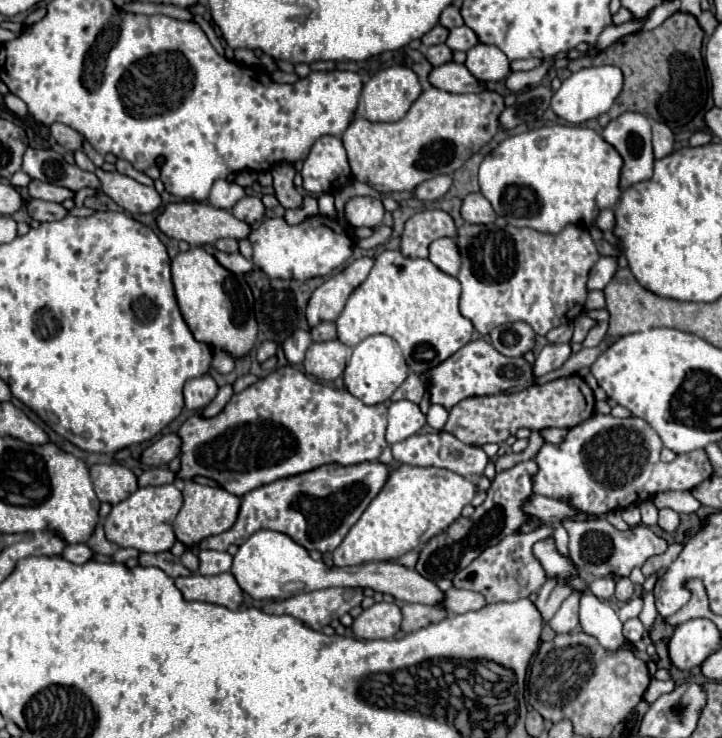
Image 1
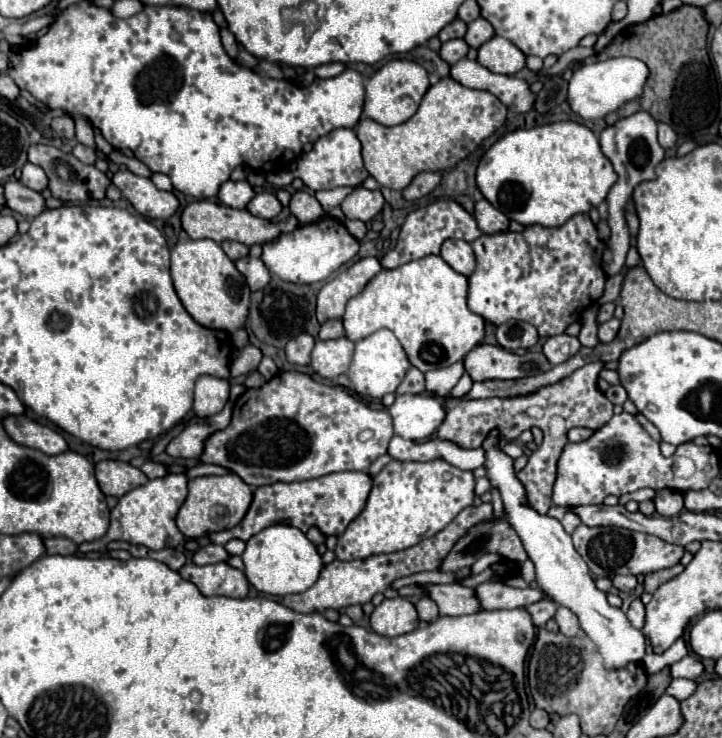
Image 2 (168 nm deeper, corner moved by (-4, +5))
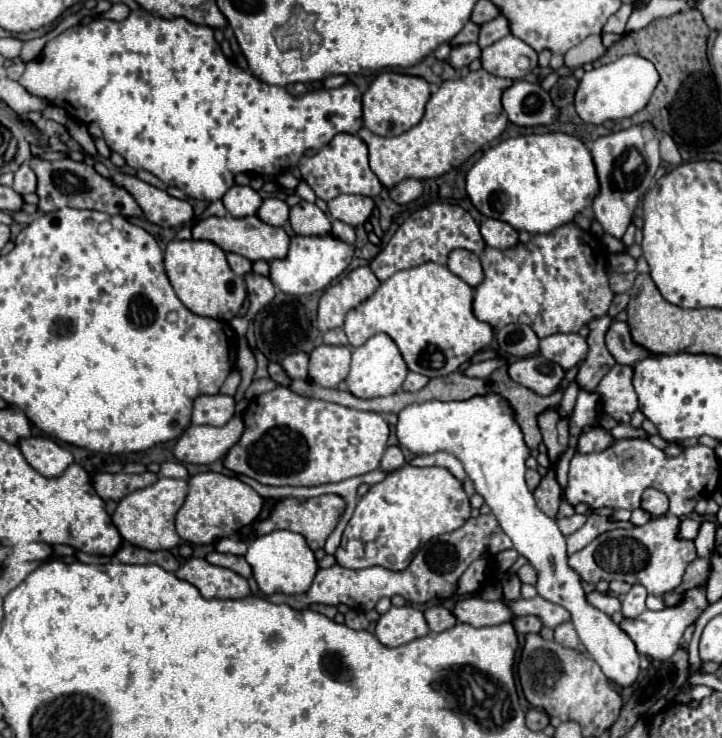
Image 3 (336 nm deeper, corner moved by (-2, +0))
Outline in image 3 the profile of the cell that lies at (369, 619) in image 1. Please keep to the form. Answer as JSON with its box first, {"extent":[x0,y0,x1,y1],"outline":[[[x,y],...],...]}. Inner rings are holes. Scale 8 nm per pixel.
{"extent":[376,607,428,647],"outline":[[[390,607],[376,623],[376,637],[386,647],[400,647],[428,635],[428,623],[418,607]]]}

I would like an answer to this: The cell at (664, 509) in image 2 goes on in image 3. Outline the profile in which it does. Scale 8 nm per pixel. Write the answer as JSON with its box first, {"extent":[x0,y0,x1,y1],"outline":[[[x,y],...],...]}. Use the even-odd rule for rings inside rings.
{"extent":[642,489,668,517],"outline":[[[646,489],[642,493],[642,509],[652,513],[652,517],[662,517],[668,511],[668,497],[656,489]]]}

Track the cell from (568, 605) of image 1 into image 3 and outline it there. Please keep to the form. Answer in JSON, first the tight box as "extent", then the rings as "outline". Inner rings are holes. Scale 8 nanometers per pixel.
{"extent":[554,623,580,649],"outline":[[[564,623],[564,625],[558,625],[554,629],[554,641],[562,647],[568,647],[568,649],[576,649],[580,645],[580,639],[576,635],[576,629],[572,623]]]}

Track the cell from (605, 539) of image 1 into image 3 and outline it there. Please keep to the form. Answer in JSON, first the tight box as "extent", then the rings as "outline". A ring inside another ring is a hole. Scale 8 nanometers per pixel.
{"extent":[568,517,696,597],"outline":[[[654,517],[648,525],[630,527],[630,529],[612,529],[596,537],[582,551],[570,555],[568,565],[574,569],[582,581],[598,583],[598,581],[626,581],[630,585],[640,583],[654,597],[664,597],[668,591],[674,591],[682,583],[682,575],[686,567],[696,559],[694,541],[680,539],[680,519],[678,517]]]}

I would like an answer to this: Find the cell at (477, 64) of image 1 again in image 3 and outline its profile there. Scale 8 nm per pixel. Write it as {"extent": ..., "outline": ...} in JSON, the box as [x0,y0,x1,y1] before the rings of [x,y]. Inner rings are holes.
{"extent":[480,35,538,81],"outline":[[[506,35],[504,39],[482,49],[480,61],[488,73],[496,77],[510,77],[520,81],[532,71],[532,57],[534,57],[534,69],[536,69],[538,53],[532,51],[532,47],[522,39],[514,35]]]}

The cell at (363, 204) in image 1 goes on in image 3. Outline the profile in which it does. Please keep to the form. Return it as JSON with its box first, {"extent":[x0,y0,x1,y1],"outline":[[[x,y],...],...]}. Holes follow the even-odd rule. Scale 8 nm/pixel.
{"extent":[328,195,374,227],"outline":[[[338,195],[328,201],[328,213],[332,219],[340,219],[352,227],[362,225],[374,209],[374,201],[362,195]]]}

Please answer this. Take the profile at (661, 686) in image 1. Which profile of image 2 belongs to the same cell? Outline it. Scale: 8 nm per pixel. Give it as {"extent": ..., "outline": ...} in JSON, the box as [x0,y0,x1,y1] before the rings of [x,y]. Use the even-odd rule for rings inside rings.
{"extent":[666,678,696,700],"outline":[[[676,678],[670,682],[670,686],[666,688],[666,692],[678,700],[686,700],[686,696],[690,696],[696,688],[694,680],[686,680],[686,678]]]}

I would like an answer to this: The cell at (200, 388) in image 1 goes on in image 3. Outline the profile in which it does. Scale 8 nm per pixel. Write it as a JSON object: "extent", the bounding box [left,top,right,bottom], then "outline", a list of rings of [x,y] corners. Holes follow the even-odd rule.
{"extent":[192,395,234,427],"outline":[[[202,395],[194,401],[194,413],[192,413],[192,425],[214,425],[222,427],[226,425],[234,415],[234,397],[230,395]]]}

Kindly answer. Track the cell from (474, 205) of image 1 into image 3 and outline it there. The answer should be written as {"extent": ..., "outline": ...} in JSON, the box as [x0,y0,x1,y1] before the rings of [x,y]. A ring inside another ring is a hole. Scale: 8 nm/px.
{"extent":[480,219,518,249],"outline":[[[488,219],[480,225],[482,229],[482,237],[486,241],[486,245],[496,247],[496,249],[508,249],[518,245],[518,231],[512,229],[508,223],[504,221],[496,221],[496,219]]]}

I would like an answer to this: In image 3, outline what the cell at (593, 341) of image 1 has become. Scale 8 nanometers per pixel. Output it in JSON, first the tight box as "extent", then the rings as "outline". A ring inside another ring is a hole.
{"extent":[606,321,654,365],"outline":[[[614,321],[610,325],[610,329],[606,333],[606,345],[608,345],[608,351],[612,353],[612,357],[616,359],[616,363],[620,363],[620,365],[636,365],[642,359],[654,355],[648,349],[644,349],[632,341],[630,327],[628,327],[628,323],[622,323],[622,321]]]}

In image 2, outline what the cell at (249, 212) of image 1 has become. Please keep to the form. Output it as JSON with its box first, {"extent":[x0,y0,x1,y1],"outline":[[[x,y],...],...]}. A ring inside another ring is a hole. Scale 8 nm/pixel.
{"extent":[246,192,282,220],"outline":[[[260,192],[256,194],[246,210],[252,214],[252,216],[258,216],[258,218],[266,218],[266,220],[272,220],[274,216],[278,216],[278,212],[282,210],[282,204],[276,200],[274,194],[268,194],[268,192]]]}

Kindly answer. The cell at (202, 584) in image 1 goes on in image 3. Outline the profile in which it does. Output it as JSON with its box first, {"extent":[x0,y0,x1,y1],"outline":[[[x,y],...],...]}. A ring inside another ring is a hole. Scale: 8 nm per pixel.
{"extent":[176,557,250,599],"outline":[[[190,557],[178,571],[176,577],[196,585],[206,599],[242,599],[250,593],[248,581],[238,573],[208,563],[200,557]]]}

